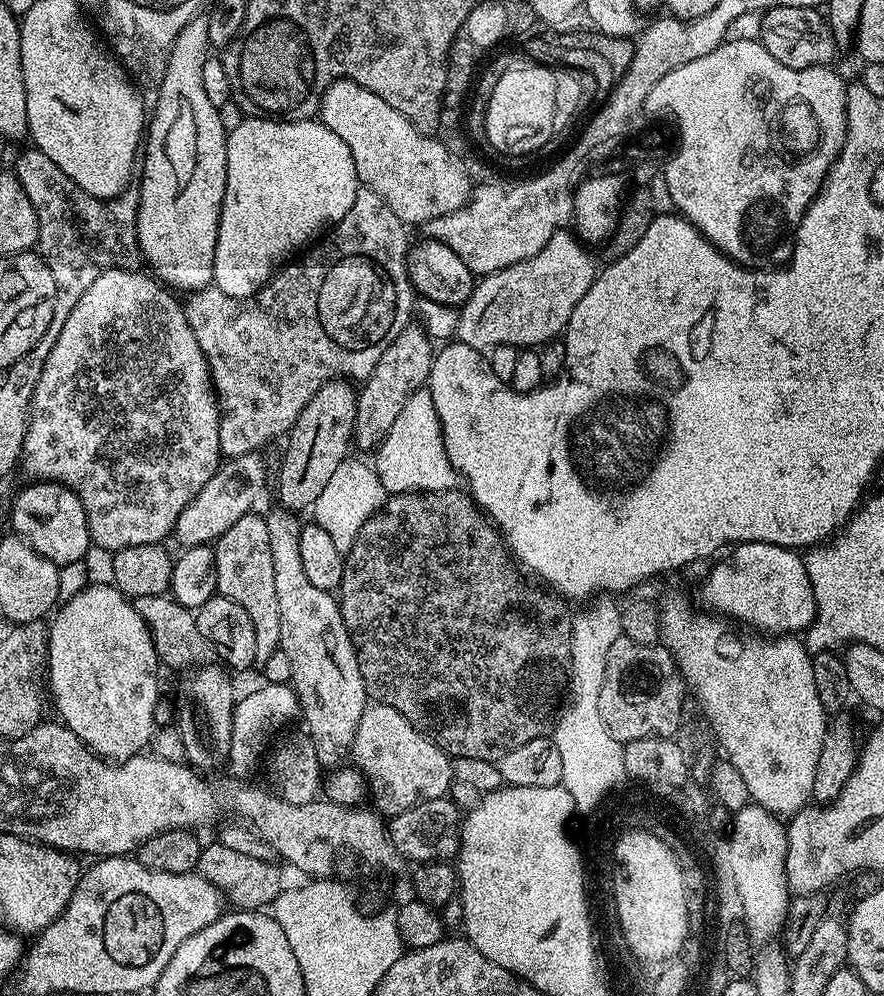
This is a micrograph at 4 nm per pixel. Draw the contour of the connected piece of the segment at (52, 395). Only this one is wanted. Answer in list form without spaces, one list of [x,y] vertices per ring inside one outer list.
[[[107,268],[100,272],[98,278],[78,298],[78,306],[70,310],[70,318],[66,318],[66,326],[62,326],[62,334],[58,334],[58,342],[54,342],[54,350],[46,358],[46,366],[42,366],[42,376],[34,386],[32,409],[26,417],[24,429],[24,445],[20,450],[19,467],[28,478],[39,482],[51,480],[64,484],[82,502],[82,510],[86,510],[88,533],[92,536],[95,547],[105,548],[108,554],[126,546],[142,546],[143,544],[158,544],[173,533],[175,522],[182,510],[191,502],[202,486],[214,477],[222,463],[220,450],[220,409],[218,401],[210,387],[208,363],[194,338],[193,331],[186,322],[186,316],[181,301],[159,280],[153,278],[147,271],[129,270],[127,268]]]

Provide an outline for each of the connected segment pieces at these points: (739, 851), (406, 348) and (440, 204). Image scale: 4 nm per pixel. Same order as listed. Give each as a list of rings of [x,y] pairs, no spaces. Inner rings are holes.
[[[758,803],[742,812],[736,824],[733,841],[734,867],[740,893],[747,905],[748,921],[752,932],[760,940],[773,943],[781,935],[784,920],[788,916],[790,889],[786,878],[786,850],[788,849],[788,829],[785,821],[768,812]]]
[[[409,322],[402,334],[386,346],[382,358],[378,358],[374,370],[363,381],[356,398],[356,425],[352,431],[355,447],[368,453],[379,448],[390,426],[394,426],[394,418],[405,415],[408,399],[427,385],[433,355],[433,341],[416,322]]]
[[[335,80],[320,95],[318,120],[350,146],[357,181],[381,196],[405,225],[423,226],[434,218],[442,218],[462,207],[472,195],[473,181],[442,141],[418,131],[390,102],[358,82]]]

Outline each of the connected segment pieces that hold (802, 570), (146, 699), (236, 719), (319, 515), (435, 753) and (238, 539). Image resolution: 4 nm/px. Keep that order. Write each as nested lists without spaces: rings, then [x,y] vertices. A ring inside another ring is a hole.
[[[746,542],[729,552],[721,564],[709,570],[700,588],[705,609],[741,620],[760,634],[800,634],[811,628],[816,618],[814,590],[799,551],[770,542]]]
[[[96,582],[89,583],[81,592],[74,593],[66,600],[51,617],[52,624],[50,620],[47,625],[46,676],[48,672],[52,700],[56,703],[57,714],[60,715],[57,716],[59,723],[70,729],[91,752],[95,752],[105,761],[129,760],[131,756],[143,753],[151,741],[155,708],[158,705],[158,680],[128,680],[128,672],[96,672],[96,632],[92,632],[92,624],[96,624]]]
[[[265,683],[263,687],[246,693],[244,697],[241,695],[237,699],[236,705],[232,707],[232,725],[230,726],[230,742],[228,743],[226,763],[228,763],[229,770],[236,775],[233,777],[240,782],[247,781],[251,777],[248,775],[259,764],[261,767],[262,757],[269,745],[273,743],[272,735],[283,724],[290,723],[298,716],[296,693],[288,684]]]
[[[346,458],[334,470],[334,478],[322,486],[322,494],[318,494],[315,504],[310,508],[314,517],[314,522],[330,534],[330,539],[334,541],[334,546],[342,550],[352,547],[356,540],[356,535],[362,530],[362,526],[375,512],[379,512],[384,507],[386,493],[382,482],[378,478],[375,467],[371,463],[363,464],[360,460]]]
[[[379,702],[365,707],[354,734],[350,760],[366,781],[371,807],[385,818],[402,814],[402,810],[410,810],[423,800],[447,797],[454,781],[448,753],[402,718],[398,710]]]
[[[249,514],[238,519],[220,538],[215,541],[216,592],[230,597],[242,610],[246,610],[250,622],[254,622],[254,654],[263,662],[279,649],[282,638],[282,617],[278,615],[278,593],[274,590],[274,562],[270,562],[270,534],[268,521],[263,515]]]

